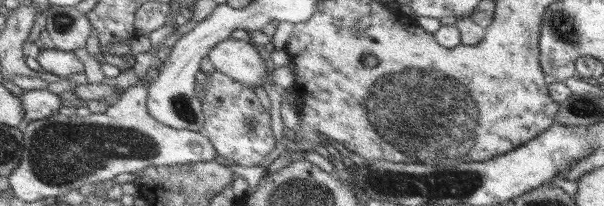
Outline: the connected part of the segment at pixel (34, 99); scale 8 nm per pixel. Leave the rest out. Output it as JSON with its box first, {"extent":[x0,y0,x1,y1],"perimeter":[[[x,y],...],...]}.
{"extent":[21,89,64,124],"perimeter":[[[47,89],[25,91],[21,98],[24,102],[26,124],[52,117],[60,111],[64,103],[60,94]]]}

